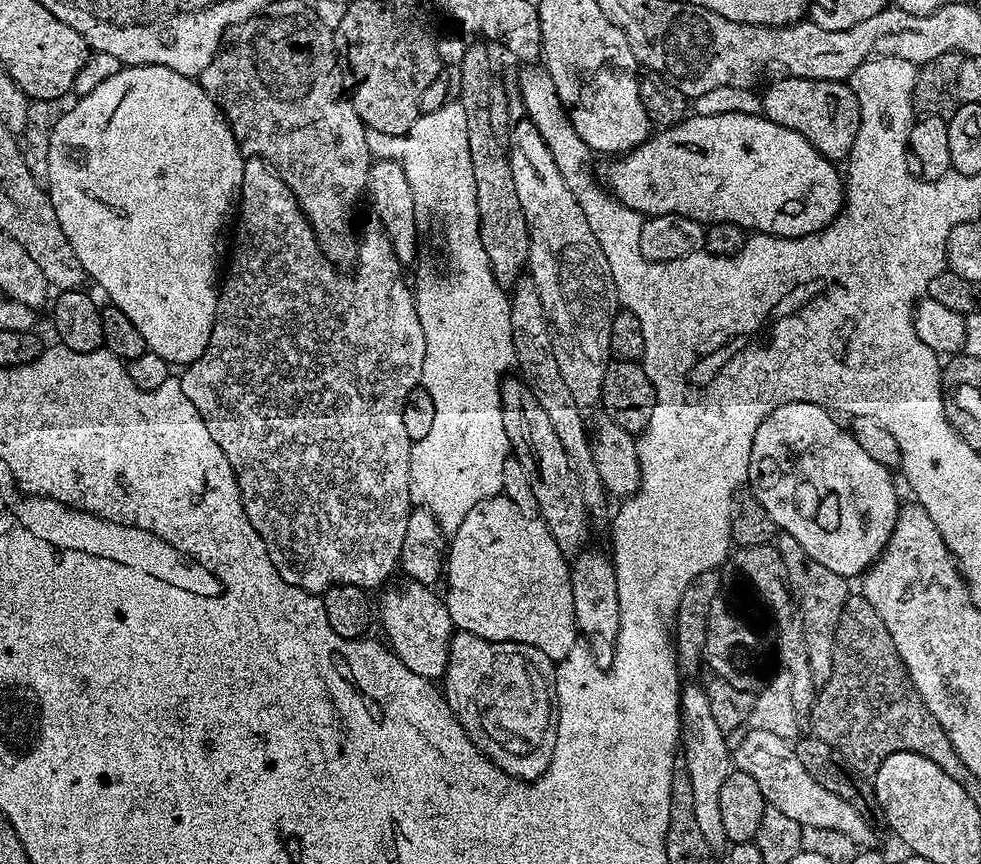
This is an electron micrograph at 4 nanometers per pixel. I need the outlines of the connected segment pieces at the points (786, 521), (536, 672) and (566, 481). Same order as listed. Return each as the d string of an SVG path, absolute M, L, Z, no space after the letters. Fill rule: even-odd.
M809 400L778 406L754 434L746 484L777 529L798 538L798 546L802 546L814 562L822 562L822 566L834 570L834 574L853 578L867 572L880 556L894 530L902 500L896 497L896 484L889 468L882 466L882 462L874 462L874 458L854 442L851 431L836 420L839 419L828 409Z
M457 631L448 651L448 665L442 677L444 700L458 718L462 730L506 774L519 780L536 780L552 761L556 741L556 664L534 646L518 642L490 642L469 632Z
M512 375L500 382L502 426L506 426L506 438L514 459L522 462L526 478L530 478L534 498L538 498L540 519L548 527L550 534L554 534L558 550L562 550L565 557L575 557L576 553L585 551L587 544L584 543L588 540L588 520L590 521L578 474L574 474L570 458L566 458L562 441L558 439L558 433L550 423L550 414L546 414L546 410L538 406L534 394L530 394L523 379L519 375Z

